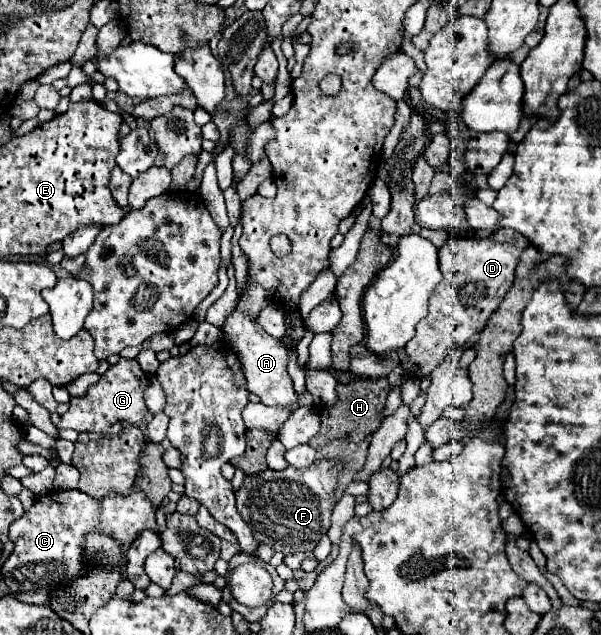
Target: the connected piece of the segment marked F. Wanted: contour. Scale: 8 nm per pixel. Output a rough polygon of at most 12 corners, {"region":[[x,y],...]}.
{"region":[[339,461],[247,475],[253,537],[311,553],[337,503]]}

